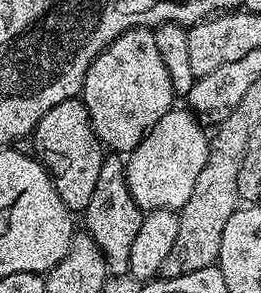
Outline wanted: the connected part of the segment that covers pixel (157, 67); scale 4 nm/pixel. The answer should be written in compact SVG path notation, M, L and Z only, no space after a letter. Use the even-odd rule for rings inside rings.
M132 28L127 30L115 42L111 42L91 62L81 87L80 99L85 101L85 109L89 112L89 121L95 130L97 139L106 149L117 154L128 154L139 142L174 107L175 93L171 86L171 78L167 78L167 66L163 66L163 58L155 47L155 34L148 28Z

